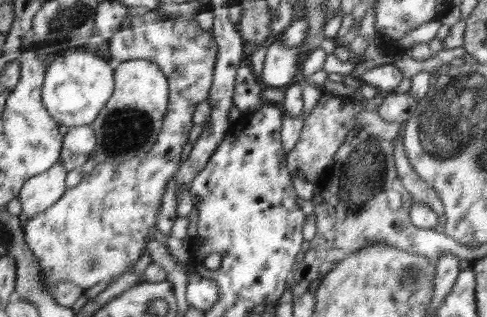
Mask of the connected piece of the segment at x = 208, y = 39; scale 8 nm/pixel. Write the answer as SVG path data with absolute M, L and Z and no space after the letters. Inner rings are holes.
M176 18L139 24L115 32L108 40L111 58L117 63L127 60L145 59L157 64L168 82L168 108L162 122L161 132L153 148L136 160L119 162L97 162L89 174L83 174L80 182L68 188L55 204L45 212L23 221L27 247L33 252L41 267L41 283L45 291L59 281L71 281L84 290L98 282L111 282L132 268L145 251L149 238L156 230L157 211L161 207L161 197L165 193L167 181L176 175L181 164L181 152L193 128L193 114L197 105L208 99L218 47L211 31L205 32L194 19Z

